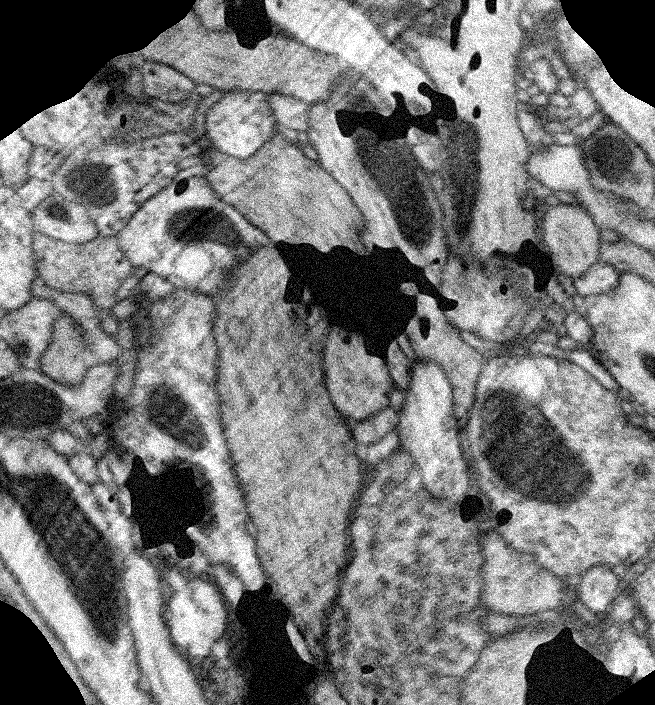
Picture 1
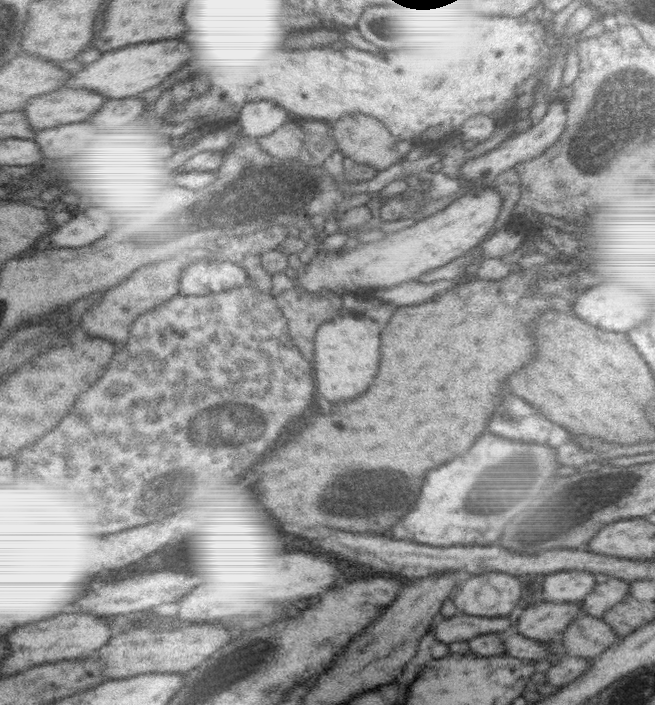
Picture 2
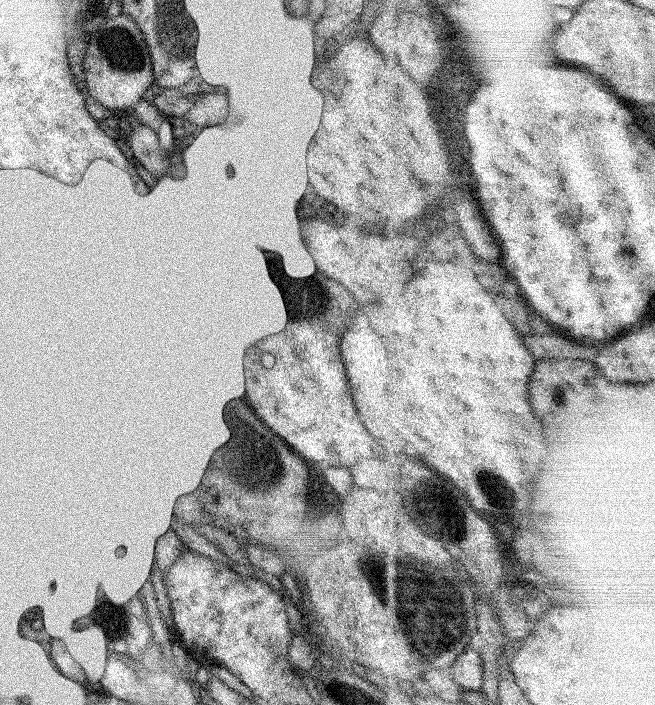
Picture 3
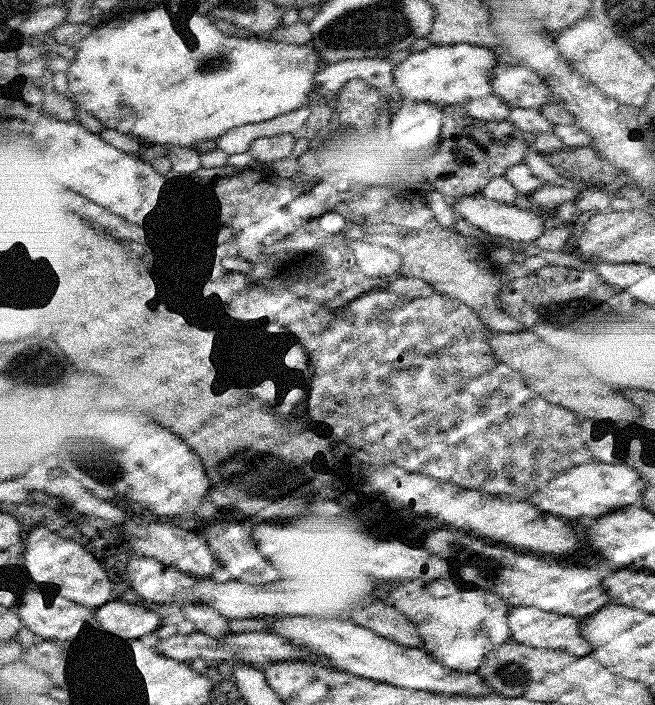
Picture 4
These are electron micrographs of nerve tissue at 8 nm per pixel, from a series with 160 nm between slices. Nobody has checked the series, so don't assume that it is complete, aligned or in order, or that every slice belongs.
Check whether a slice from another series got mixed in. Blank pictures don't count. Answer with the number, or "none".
3

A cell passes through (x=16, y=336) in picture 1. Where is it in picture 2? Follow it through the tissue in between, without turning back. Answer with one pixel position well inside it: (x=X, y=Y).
(x=587, y=636)

